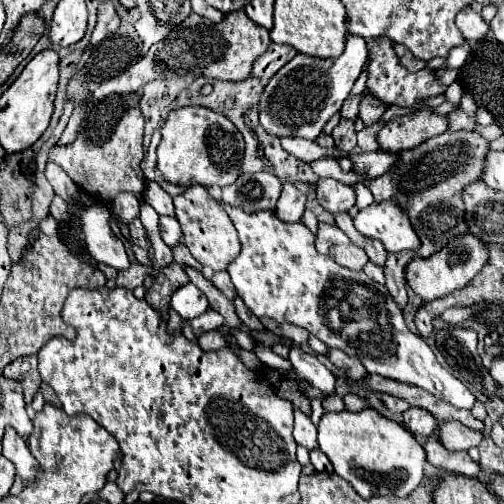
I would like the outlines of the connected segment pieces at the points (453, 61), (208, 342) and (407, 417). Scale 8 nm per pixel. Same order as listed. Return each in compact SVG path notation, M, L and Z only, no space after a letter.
M467 43L461 45L461 47L451 49L449 55L447 55L447 65L445 65L445 67L447 67L447 69L459 69L459 67L465 63L469 51L471 51L471 47L469 47Z
M209 331L199 337L199 347L205 351L217 351L217 349L231 349L225 341L225 337L219 331Z
M409 407L403 413L403 421L409 427L409 431L419 439L427 439L431 435L431 431L435 429L435 425L437 425L435 417L423 407Z

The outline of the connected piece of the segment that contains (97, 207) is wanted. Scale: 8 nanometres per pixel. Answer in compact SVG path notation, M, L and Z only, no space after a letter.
M95 203L81 211L81 227L89 255L97 263L111 265L115 269L127 269L131 265L123 241L111 229L111 213L101 203Z

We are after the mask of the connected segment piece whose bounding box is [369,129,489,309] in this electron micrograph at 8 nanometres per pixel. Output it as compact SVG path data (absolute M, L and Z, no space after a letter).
M457 131L457 133L443 133L443 135L437 135L437 137L431 137L427 139L425 143L421 143L419 147L415 149L409 149L409 151L401 151L397 163L393 165L393 169L377 179L373 179L369 183L369 189L375 197L377 203L383 203L383 201L395 201L399 203L399 207L403 211L407 211L409 219L411 219L411 225L415 229L415 233L419 235L421 239L421 247L417 251L407 251L407 253L395 253L395 255L389 255L387 261L385 261L385 279L387 279L387 289L389 289L389 295L397 301L397 305L403 309L405 303L407 303L407 289L405 289L405 281L401 281L401 273L403 269L407 267L407 263L413 259L413 257L429 257L437 251L441 251L453 237L459 237L463 233L469 231L467 227L467 221L463 219L465 215L465 205L461 201L461 193L465 189L465 185L473 183L473 181L481 181L481 173L485 171L485 153L489 151L489 141L485 137L481 137L479 133L475 131Z

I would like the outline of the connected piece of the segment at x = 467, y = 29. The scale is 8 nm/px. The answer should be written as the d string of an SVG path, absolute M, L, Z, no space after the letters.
M465 7L457 13L455 19L459 31L463 33L463 37L467 41L479 41L485 39L485 35L489 33L489 25L483 21L483 17L479 13L475 13L471 7Z

